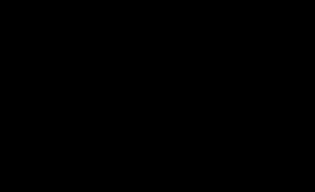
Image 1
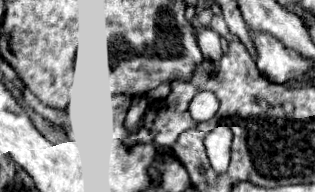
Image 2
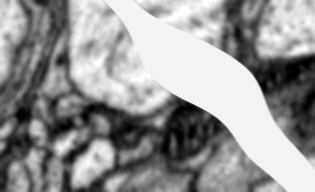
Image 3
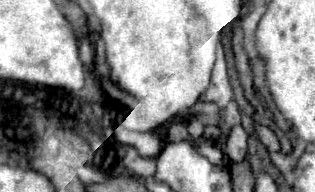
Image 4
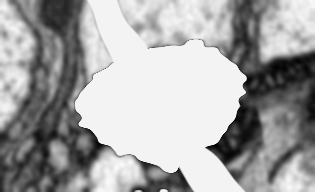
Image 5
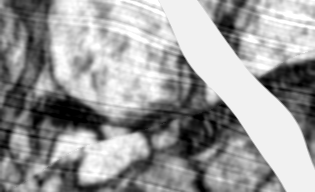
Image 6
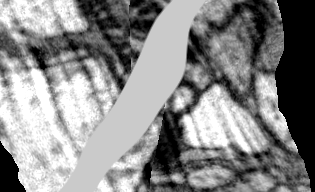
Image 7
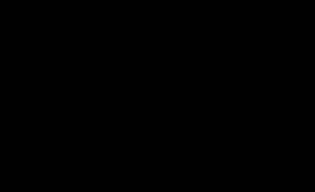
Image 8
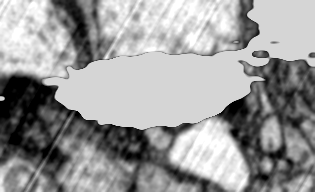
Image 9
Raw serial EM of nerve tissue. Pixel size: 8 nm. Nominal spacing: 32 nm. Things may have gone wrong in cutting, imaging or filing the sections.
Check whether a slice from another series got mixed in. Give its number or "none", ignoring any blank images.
2

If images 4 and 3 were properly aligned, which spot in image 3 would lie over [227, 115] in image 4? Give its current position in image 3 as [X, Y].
[42, 110]

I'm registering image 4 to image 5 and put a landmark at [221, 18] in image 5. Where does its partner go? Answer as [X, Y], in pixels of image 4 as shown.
[119, 44]

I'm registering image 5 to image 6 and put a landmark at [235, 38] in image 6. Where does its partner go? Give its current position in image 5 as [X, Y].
[255, 22]

